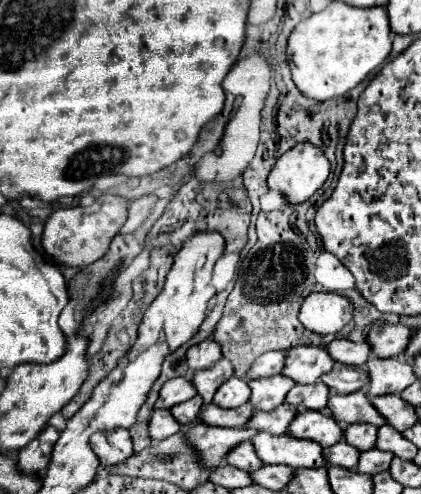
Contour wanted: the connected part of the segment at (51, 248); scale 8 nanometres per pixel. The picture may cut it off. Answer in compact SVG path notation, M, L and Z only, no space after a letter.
M102 194L96 198L96 202L92 206L56 210L44 226L42 246L44 246L46 254L50 254L58 264L86 268L106 254L112 238L120 232L126 218L128 218L126 198L122 198L118 194Z

